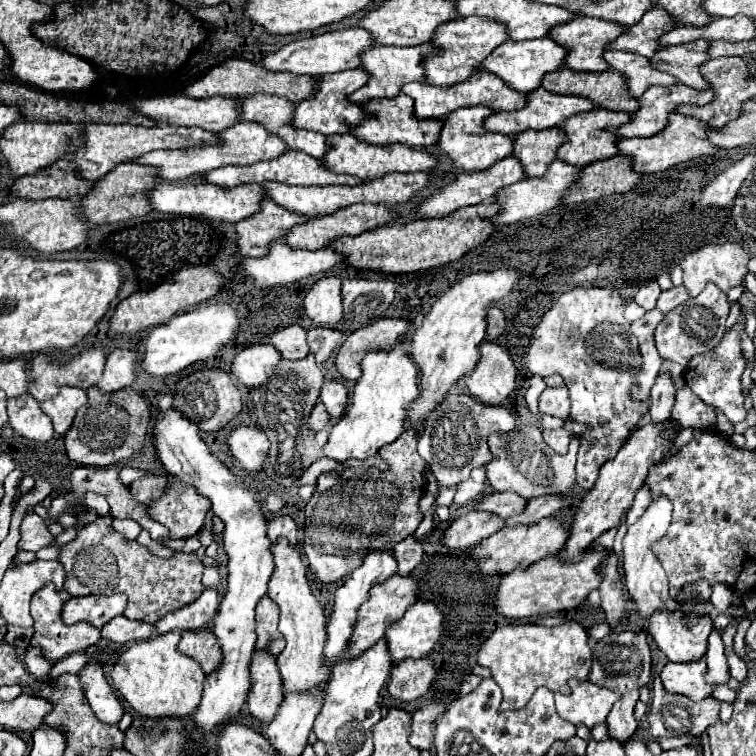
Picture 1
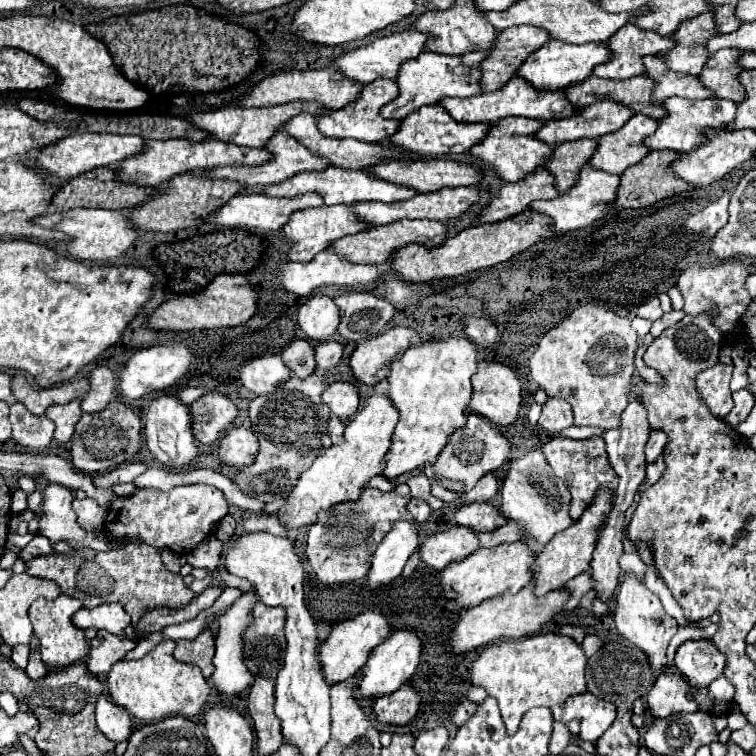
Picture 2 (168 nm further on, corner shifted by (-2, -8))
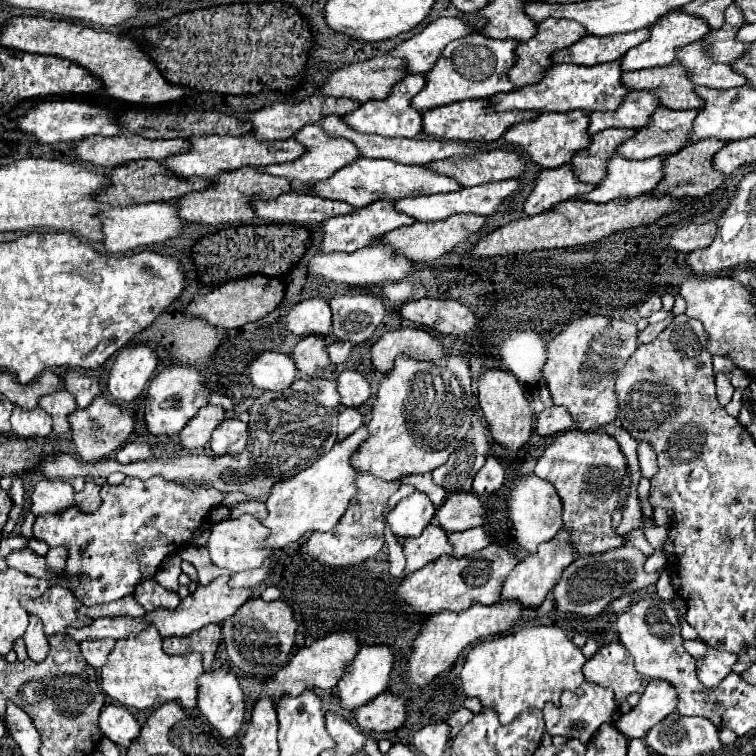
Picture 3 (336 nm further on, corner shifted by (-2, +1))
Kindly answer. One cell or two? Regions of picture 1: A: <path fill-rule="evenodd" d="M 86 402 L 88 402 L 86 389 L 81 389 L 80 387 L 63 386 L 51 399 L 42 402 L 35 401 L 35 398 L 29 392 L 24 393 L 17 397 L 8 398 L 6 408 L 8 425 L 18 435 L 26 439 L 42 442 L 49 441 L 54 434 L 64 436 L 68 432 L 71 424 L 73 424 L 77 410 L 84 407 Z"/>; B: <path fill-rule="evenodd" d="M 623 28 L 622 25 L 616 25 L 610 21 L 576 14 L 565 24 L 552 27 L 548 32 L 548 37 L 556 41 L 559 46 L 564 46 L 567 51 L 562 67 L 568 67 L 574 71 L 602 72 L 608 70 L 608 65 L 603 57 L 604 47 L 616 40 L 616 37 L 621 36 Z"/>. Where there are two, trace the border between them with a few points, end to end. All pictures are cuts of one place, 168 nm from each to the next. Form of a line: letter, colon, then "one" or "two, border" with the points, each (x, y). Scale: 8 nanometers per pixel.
A: two, border (40, 402), (40, 408), (51, 419), (54, 433)
B: one

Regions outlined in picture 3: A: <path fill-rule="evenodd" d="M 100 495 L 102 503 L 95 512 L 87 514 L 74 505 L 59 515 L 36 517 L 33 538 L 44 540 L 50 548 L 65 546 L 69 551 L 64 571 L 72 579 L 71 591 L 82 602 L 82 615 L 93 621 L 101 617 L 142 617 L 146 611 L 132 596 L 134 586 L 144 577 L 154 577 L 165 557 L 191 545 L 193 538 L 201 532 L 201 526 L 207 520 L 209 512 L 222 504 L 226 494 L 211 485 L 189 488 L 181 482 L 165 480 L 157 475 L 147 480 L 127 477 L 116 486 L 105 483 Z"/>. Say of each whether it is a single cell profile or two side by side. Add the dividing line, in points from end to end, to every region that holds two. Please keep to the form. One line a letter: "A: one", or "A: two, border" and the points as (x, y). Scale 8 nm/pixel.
A: two, border (131, 595), (123, 595), (105, 603), (82, 605)

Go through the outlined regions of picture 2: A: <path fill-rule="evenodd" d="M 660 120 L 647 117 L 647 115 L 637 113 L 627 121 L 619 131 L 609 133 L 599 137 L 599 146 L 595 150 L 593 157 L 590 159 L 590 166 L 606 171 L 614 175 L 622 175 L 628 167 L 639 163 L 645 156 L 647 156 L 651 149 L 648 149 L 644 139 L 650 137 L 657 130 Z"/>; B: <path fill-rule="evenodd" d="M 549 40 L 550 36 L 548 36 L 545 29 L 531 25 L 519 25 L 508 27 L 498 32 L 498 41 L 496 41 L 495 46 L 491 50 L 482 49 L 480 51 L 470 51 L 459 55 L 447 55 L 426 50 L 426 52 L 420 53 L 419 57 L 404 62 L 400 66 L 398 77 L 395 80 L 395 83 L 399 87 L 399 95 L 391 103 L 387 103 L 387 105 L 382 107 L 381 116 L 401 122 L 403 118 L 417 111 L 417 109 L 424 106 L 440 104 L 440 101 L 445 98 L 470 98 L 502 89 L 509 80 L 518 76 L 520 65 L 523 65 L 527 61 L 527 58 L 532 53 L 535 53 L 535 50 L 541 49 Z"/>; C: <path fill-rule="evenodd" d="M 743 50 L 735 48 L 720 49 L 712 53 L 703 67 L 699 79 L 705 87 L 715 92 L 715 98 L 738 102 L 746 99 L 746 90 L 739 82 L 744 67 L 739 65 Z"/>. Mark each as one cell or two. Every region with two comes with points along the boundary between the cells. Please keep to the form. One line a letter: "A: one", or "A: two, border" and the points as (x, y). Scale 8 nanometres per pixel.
A: one
B: two, border (488, 50), (487, 56), (479, 64), (481, 70), (479, 83), (484, 92)
C: one

